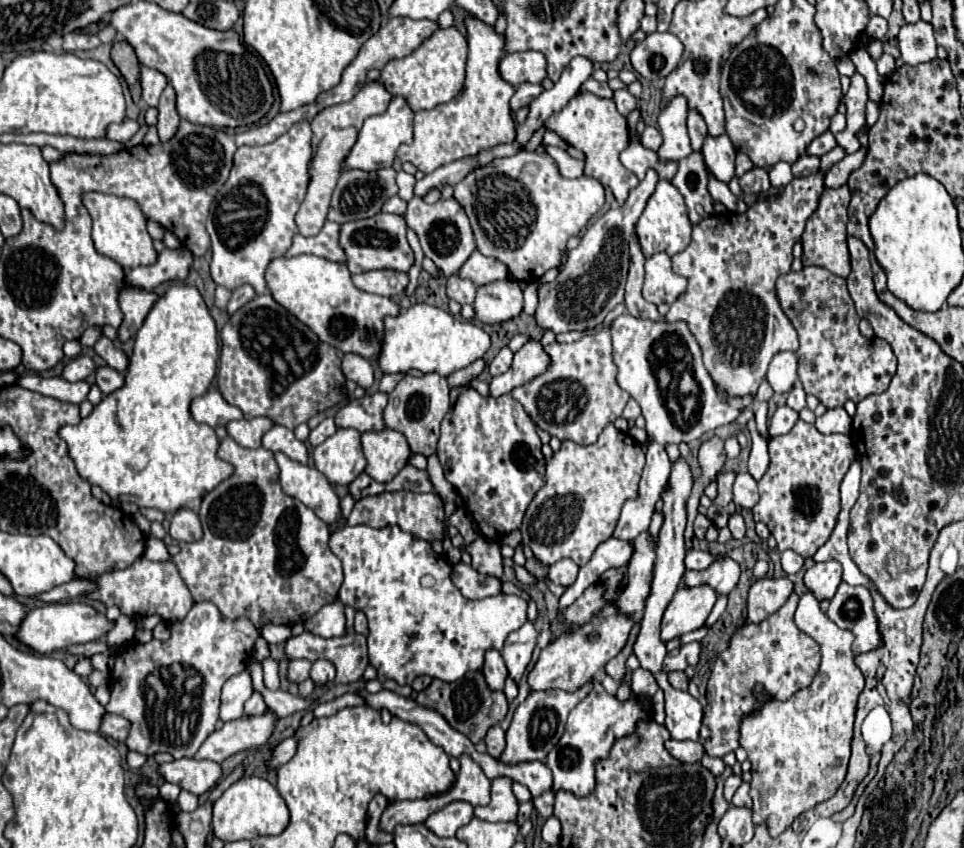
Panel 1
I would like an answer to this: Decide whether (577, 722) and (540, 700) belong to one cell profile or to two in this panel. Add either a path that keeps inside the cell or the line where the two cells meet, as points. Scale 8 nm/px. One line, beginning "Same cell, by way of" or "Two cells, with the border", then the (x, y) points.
Two cells, with the border (545, 762), (548, 753), (554, 749), (560, 737), (565, 733), (570, 711), (590, 693), (594, 686), (593, 681)

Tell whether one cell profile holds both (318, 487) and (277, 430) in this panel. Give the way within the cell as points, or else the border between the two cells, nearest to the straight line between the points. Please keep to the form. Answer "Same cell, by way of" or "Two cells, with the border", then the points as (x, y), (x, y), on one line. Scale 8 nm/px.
Two cells, with the border (275, 454), (284, 453), (284, 455), (287, 455), (290, 459), (292, 459), (292, 461), (297, 461), (298, 463), (303, 464), (311, 463)

